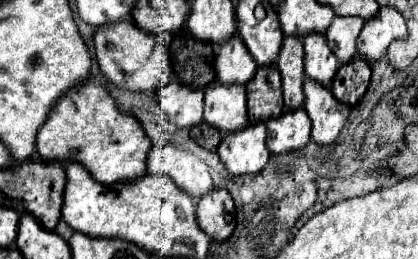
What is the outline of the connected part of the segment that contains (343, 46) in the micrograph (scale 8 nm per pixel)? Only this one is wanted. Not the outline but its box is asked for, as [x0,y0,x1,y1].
[326,16,364,64]

